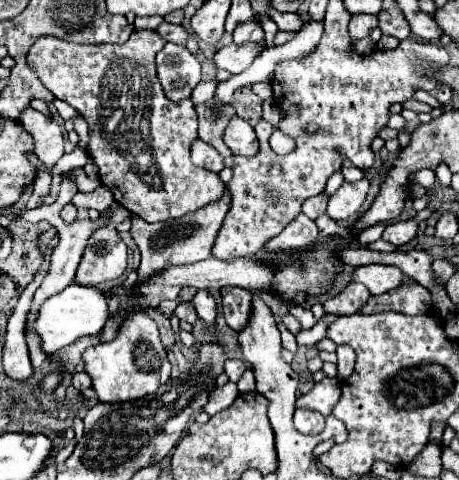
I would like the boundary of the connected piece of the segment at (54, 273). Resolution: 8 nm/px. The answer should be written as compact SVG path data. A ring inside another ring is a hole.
M58 201L52 203L52 205L48 205L48 207L38 207L38 209L34 209L34 211L38 211L38 215L40 215L38 219L46 219L46 221L48 221L52 227L56 227L58 233L60 233L60 243L56 245L56 253L52 253L52 263L50 263L48 275L44 277L42 285L36 289L36 293L34 293L34 297L32 297L32 305L30 305L30 311L28 311L28 317L26 317L26 329L24 329L28 351L30 351L31 364L34 368L38 368L40 363L46 359L44 351L40 349L40 337L38 337L38 333L34 331L34 321L36 321L36 317L38 317L38 309L42 307L42 303L44 303L48 297L56 295L60 289L66 289L66 287L72 283L74 273L76 273L76 267L78 267L78 261L80 261L82 251L84 251L84 245L86 245L88 237L92 235L92 229L98 229L100 225L104 225L104 221L102 221L102 219L96 219L96 221L88 219L88 221L64 223L64 221L60 219L60 205L58 205Z

